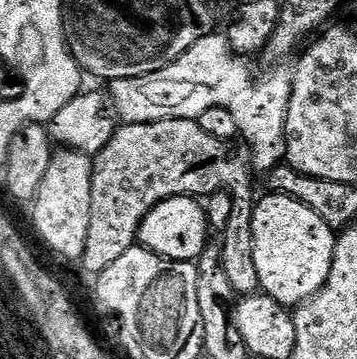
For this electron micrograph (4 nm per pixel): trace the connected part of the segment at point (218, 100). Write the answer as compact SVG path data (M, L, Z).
M208 33L196 41L188 53L156 73L113 80L109 84L108 99L123 124L155 123L169 119L197 121L200 113L208 109L228 109L232 117L236 117L241 140L247 143L245 146L248 148L251 168L257 174L260 172L260 175L267 175L280 163L294 77L287 70L274 71L263 79L254 79L246 63L249 62L245 58L234 54L225 34Z

